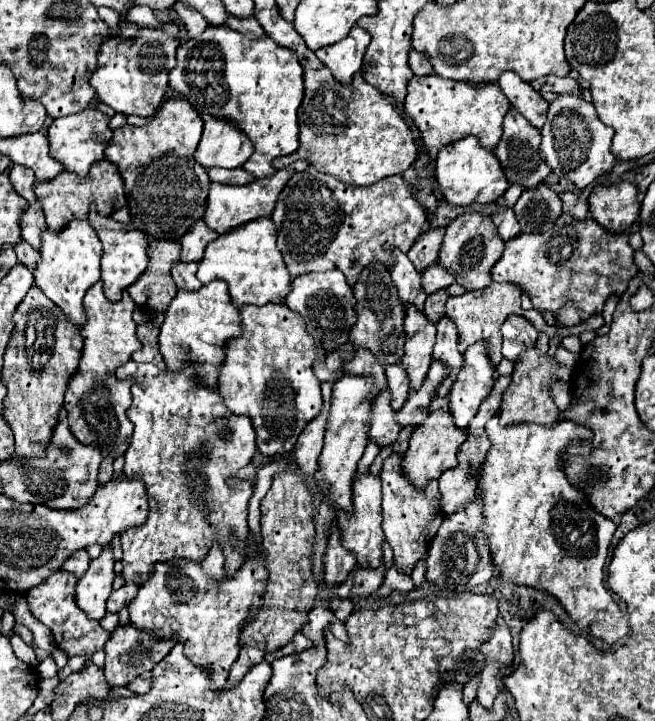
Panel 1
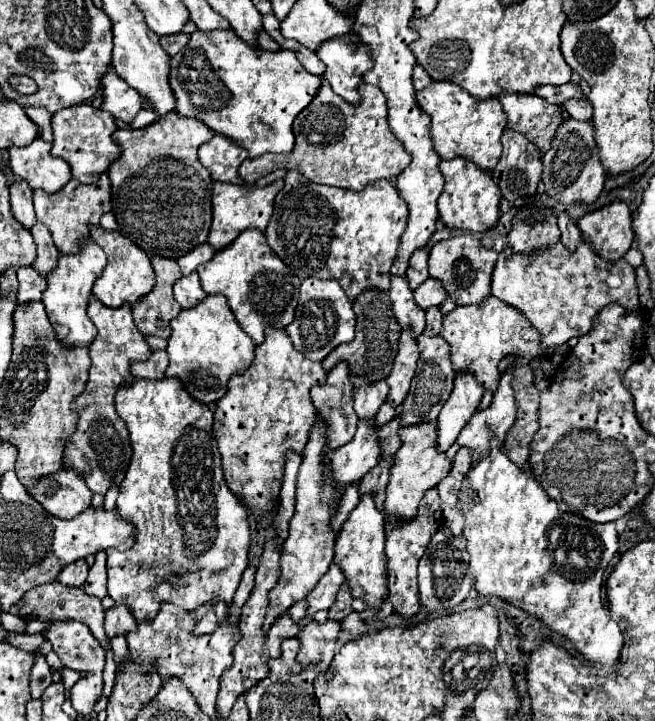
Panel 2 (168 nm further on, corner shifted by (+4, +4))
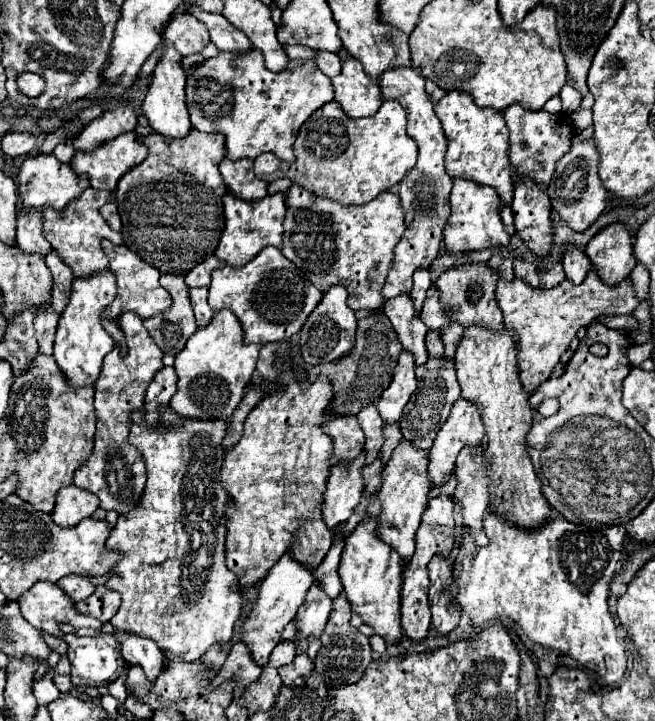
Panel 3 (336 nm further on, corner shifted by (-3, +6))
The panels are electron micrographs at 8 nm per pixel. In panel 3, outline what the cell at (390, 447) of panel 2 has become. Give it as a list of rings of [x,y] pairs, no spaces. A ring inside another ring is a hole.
[[[380,460],[372,462],[362,470],[362,480],[364,480],[364,494],[374,494],[380,484],[382,484],[382,468],[384,464]]]

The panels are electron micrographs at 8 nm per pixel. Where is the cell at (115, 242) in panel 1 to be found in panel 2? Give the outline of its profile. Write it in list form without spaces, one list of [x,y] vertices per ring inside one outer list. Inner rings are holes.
[[[91,226],[91,238],[107,254],[107,266],[105,266],[103,274],[95,280],[95,286],[93,286],[93,296],[97,300],[101,300],[109,308],[117,308],[117,306],[127,304],[127,302],[133,304],[143,294],[151,292],[151,288],[155,284],[155,274],[153,274],[153,268],[151,268],[151,260],[143,250],[139,250],[139,246],[135,246],[135,242],[131,242],[129,238],[125,238],[119,232],[107,232],[101,226]]]

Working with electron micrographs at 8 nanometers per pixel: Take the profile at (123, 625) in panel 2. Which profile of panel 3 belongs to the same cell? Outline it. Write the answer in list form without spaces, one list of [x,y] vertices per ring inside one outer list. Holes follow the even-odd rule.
[[[114,630],[112,634],[120,640],[124,660],[132,666],[140,666],[150,682],[154,682],[166,670],[164,654],[154,644],[154,640],[126,634],[126,632],[118,632],[118,630]]]

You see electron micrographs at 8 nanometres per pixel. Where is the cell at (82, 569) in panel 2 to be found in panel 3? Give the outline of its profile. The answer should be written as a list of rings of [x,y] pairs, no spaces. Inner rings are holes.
[[[66,576],[58,580],[58,586],[74,604],[80,600],[86,600],[94,592],[94,586],[90,584],[90,578],[86,576]]]

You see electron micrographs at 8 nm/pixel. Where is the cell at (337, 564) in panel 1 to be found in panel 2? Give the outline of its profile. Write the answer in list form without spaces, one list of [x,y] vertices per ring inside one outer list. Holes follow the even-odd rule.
[[[335,562],[329,566],[327,574],[321,576],[321,580],[317,582],[317,586],[307,594],[307,602],[309,602],[309,610],[307,614],[315,614],[317,610],[329,608],[335,602],[335,594],[339,592],[339,586],[345,582],[345,574],[341,570],[341,566],[337,566]]]

